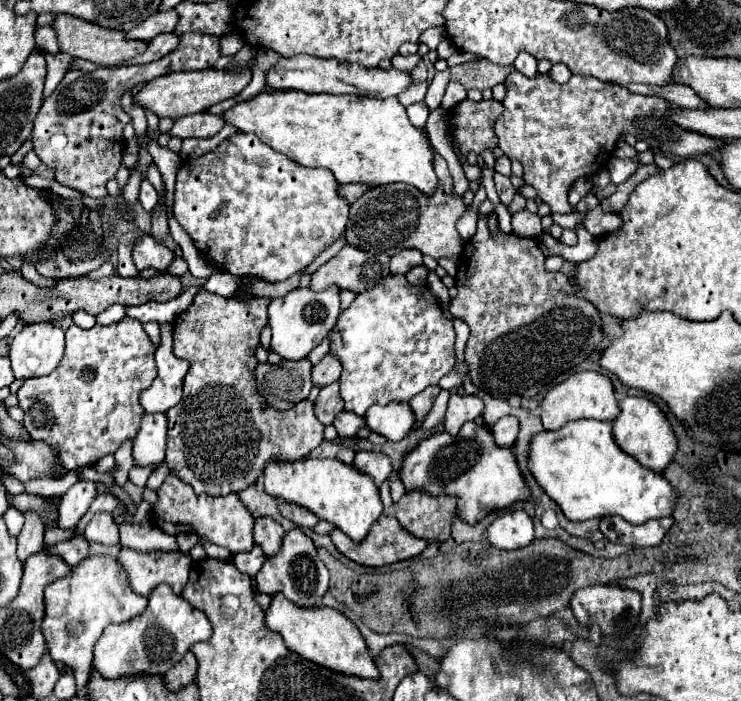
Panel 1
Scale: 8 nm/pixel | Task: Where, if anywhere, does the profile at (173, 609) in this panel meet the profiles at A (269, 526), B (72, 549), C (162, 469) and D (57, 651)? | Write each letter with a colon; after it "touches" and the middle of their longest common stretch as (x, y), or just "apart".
A: apart
B: apart
C: apart
D: touches (104, 628)

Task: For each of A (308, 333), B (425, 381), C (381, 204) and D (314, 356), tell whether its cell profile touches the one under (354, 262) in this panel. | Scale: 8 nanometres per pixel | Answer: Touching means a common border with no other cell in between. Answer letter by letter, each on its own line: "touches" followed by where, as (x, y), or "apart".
A: touches (324, 288)
B: touches (374, 286)
C: touches (368, 252)
D: apart

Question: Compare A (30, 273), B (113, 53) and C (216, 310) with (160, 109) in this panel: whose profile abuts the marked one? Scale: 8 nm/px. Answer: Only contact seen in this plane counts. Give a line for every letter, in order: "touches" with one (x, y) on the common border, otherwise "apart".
A: apart
B: apart
C: apart

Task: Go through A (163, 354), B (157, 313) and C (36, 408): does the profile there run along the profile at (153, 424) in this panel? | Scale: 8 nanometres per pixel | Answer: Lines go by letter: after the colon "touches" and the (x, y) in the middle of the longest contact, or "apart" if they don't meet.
A: touches (155, 413)
B: apart
C: touches (139, 426)

